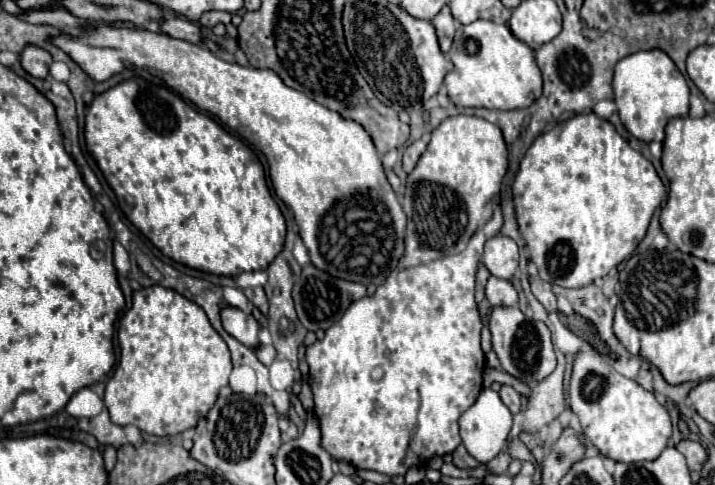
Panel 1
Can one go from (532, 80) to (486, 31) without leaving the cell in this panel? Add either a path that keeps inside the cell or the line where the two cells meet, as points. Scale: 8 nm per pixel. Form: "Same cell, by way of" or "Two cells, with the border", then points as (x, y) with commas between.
Same cell, by way of (516, 85), (496, 50)

